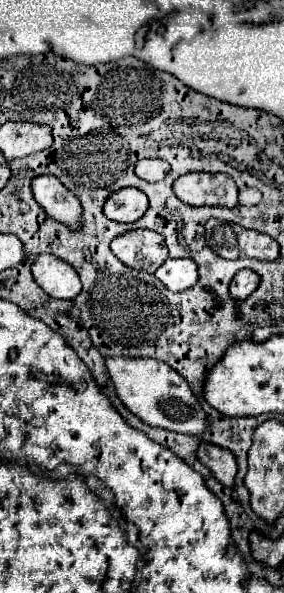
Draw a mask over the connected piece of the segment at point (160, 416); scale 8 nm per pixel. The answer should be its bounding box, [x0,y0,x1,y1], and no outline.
[106,357,210,437]

